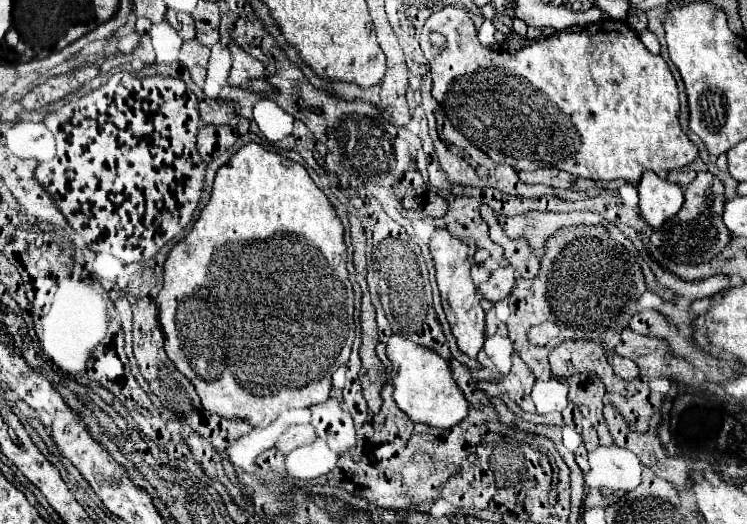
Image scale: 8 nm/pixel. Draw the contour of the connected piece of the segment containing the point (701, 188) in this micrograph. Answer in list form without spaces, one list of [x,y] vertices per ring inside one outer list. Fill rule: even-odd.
[[[700,171],[698,177],[684,187],[684,205],[660,233],[652,233],[650,243],[660,249],[668,259],[674,263],[684,265],[698,265],[712,261],[730,241],[728,229],[724,229],[722,223],[722,211],[724,211],[724,185],[718,177],[714,177],[708,171]]]

